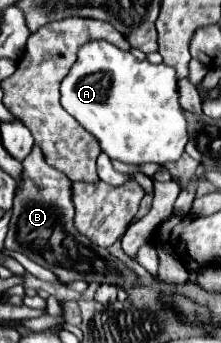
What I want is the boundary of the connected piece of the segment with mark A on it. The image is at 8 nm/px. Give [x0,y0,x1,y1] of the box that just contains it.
[61,41,187,165]

